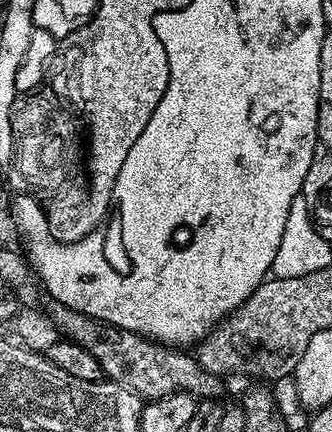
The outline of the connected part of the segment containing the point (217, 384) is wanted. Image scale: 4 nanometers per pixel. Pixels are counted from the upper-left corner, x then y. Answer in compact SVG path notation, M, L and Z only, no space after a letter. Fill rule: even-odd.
M63 307L63 324L57 328L64 337L74 338L93 354L106 379L137 393L144 401L163 398L173 392L187 392L198 399L216 399L223 388L222 379L209 374L194 355L95 320L71 307Z

